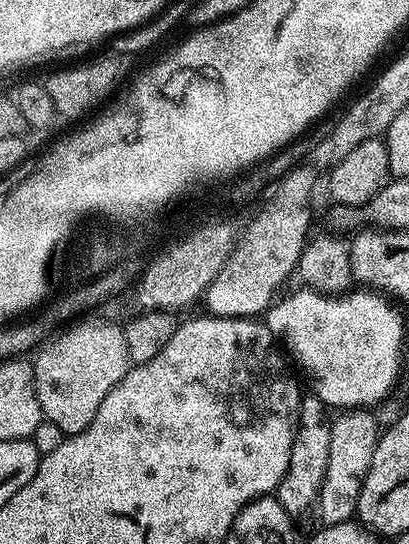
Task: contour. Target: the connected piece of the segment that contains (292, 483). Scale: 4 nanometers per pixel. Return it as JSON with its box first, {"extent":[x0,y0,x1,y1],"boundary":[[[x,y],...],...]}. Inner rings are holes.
{"extent":[275,394,331,518],"boundary":[[[309,394],[302,399],[301,410],[297,413],[297,425],[291,446],[291,462],[287,474],[279,482],[275,493],[278,502],[287,510],[287,514],[300,518],[308,508],[316,505],[317,497],[321,495],[321,487],[327,474],[327,462],[331,458],[331,430],[325,420],[326,405],[315,394]]]}

